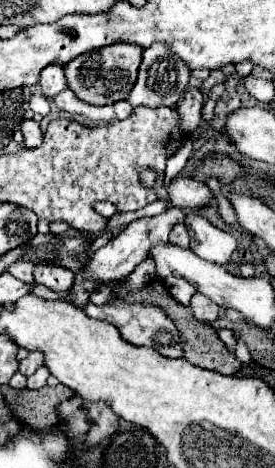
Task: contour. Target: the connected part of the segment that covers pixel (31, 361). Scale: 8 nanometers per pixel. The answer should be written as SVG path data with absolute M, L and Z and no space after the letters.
M33 351L33 353L29 353L25 359L19 361L19 371L29 377L29 375L33 375L41 365L43 365L43 353Z

